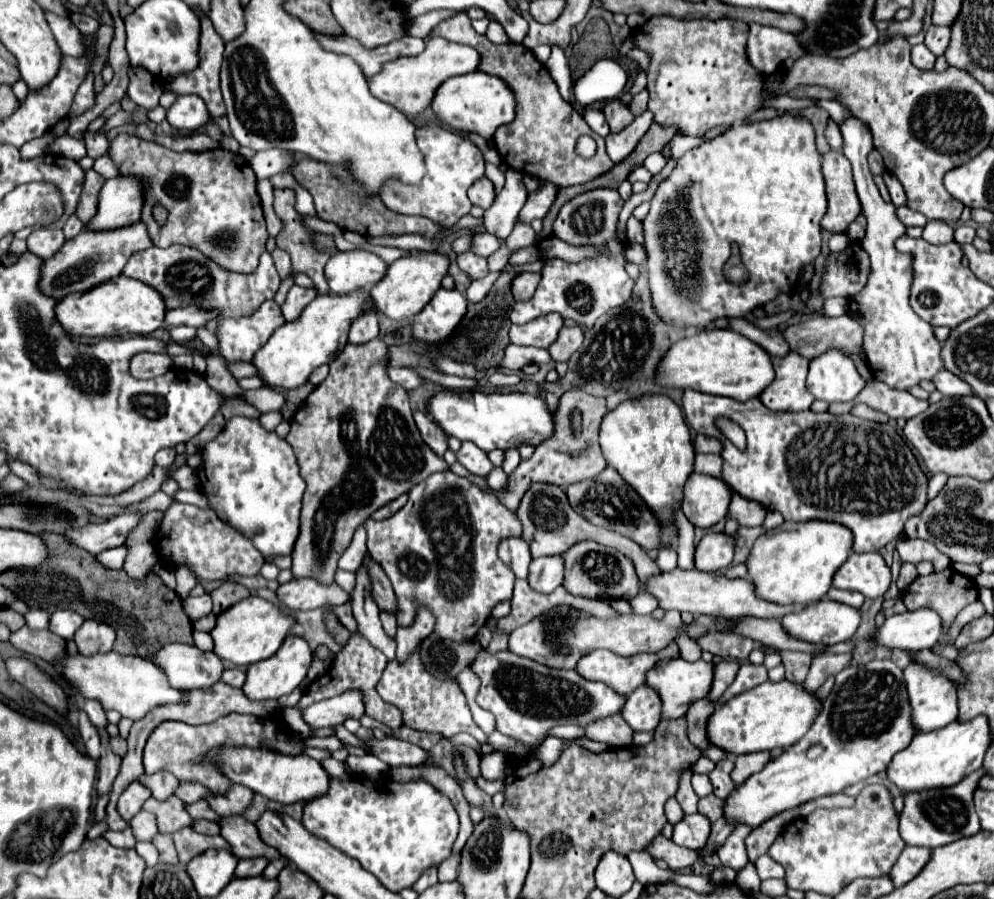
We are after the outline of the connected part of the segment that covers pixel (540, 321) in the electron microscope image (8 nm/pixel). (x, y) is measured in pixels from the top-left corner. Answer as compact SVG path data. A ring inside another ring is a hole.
M548 313L548 315L536 317L524 325L512 325L510 341L516 345L532 345L532 347L548 349L554 343L558 331L562 329L562 323L564 323L562 315Z

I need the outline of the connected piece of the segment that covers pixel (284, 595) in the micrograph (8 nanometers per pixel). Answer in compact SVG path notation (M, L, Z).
M292 579L276 589L278 601L290 611L308 611L318 609L324 603L342 605L348 601L348 593L344 593L336 583L324 587L316 583L316 579Z

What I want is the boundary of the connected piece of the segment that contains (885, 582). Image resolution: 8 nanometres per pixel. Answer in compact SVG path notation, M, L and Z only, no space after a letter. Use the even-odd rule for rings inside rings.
M852 553L836 571L834 587L860 591L864 597L882 597L890 587L892 575L880 553Z

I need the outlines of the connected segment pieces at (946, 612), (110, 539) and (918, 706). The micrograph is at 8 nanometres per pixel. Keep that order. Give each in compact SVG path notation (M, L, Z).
M946 569L946 571L940 571L940 573L926 575L926 577L916 577L916 581L904 591L904 599L902 599L902 601L904 601L904 605L906 605L910 611L920 609L920 607L922 607L922 609L924 609L924 607L934 609L934 611L940 615L940 619L942 619L942 633L948 635L948 631L950 631L954 619L958 617L958 613L960 613L968 603L972 603L972 601L976 601L976 599L978 599L978 587L976 587L976 583L974 583L970 577L958 573L956 569Z
M122 513L110 521L84 527L84 531L68 531L68 539L76 541L80 547L86 547L88 553L98 555L106 549L124 545L130 531L136 529L136 525L142 521L142 513Z
M910 663L904 669L904 677L906 677L906 689L908 689L908 699L910 699L910 709L912 709L912 727L916 729L916 733L936 731L936 729L950 725L952 721L956 721L958 705L956 705L954 681L950 681L944 675L930 673L928 669L924 669L916 663Z

